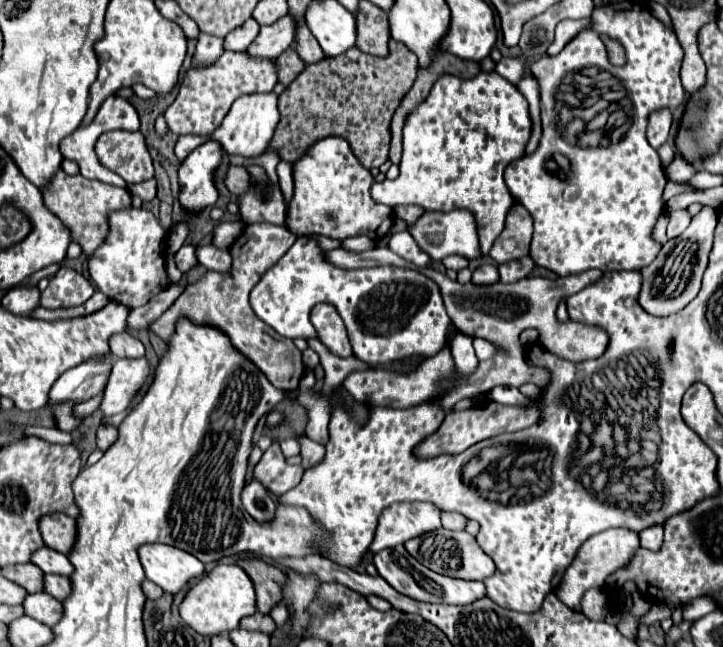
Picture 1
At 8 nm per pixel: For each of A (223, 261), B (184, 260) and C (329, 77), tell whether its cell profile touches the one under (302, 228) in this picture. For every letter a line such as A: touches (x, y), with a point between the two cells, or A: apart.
A: apart
B: apart
C: touches (341, 138)

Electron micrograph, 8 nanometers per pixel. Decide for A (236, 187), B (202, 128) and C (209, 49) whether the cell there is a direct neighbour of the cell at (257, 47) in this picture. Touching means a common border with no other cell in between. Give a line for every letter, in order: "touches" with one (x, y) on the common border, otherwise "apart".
A: apart
B: touches (258, 58)
C: apart

